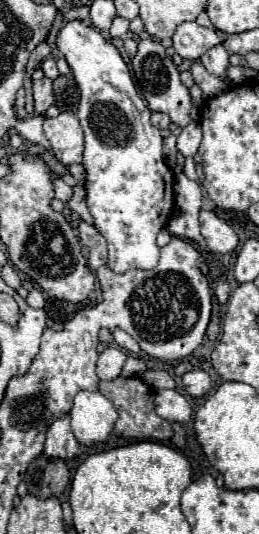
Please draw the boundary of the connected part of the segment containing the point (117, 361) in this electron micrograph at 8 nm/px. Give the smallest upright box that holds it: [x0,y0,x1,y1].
[97,348,127,380]

